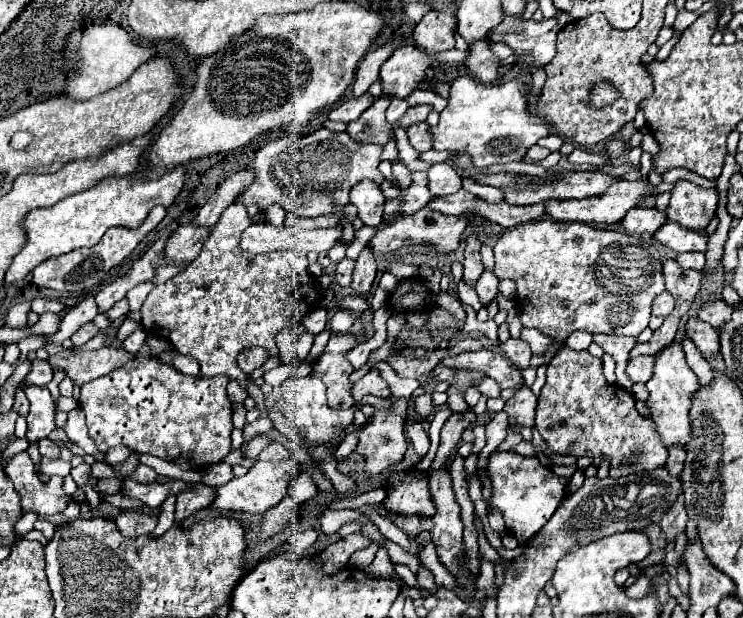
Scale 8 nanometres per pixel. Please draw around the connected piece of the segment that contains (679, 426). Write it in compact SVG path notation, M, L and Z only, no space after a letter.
M677 342L665 346L659 354L655 354L655 366L653 366L653 376L645 382L645 388L649 390L647 398L647 408L651 412L651 420L655 422L655 430L661 436L661 442L665 446L681 444L687 446L689 442L689 432L691 432L691 422L689 422L689 408L691 408L691 392L699 388L699 380L695 372L689 368L685 362L685 354Z

